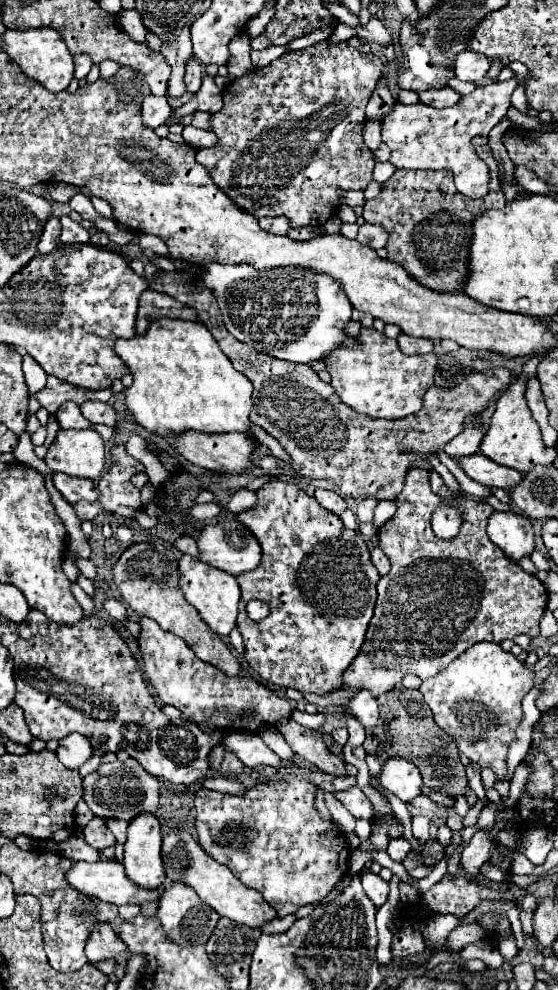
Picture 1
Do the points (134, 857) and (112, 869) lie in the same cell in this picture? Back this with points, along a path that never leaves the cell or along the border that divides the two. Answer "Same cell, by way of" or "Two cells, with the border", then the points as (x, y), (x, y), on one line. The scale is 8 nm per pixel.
Two cells, with the border (123, 863), (126, 874), (135, 885), (145, 889), (164, 887)

